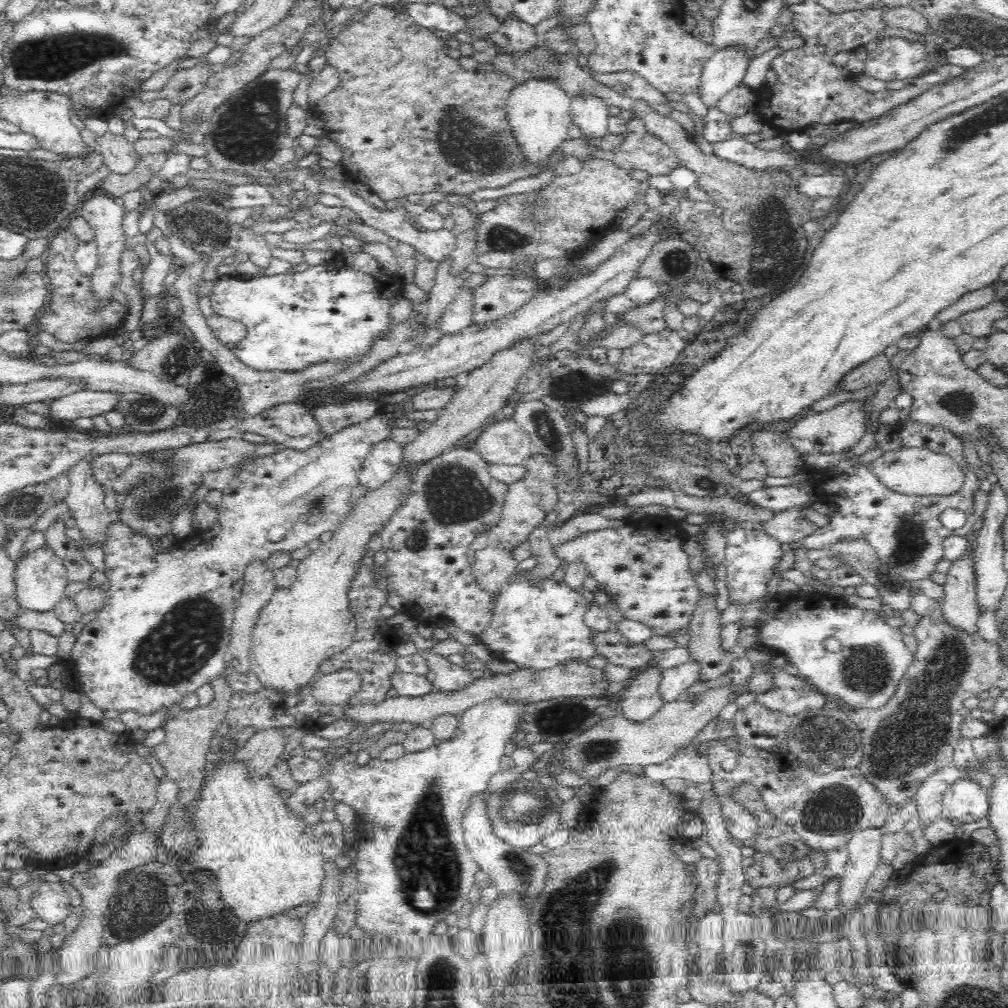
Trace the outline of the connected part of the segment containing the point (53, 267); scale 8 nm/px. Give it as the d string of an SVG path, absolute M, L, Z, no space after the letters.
M66 228L55 233L48 250L43 256L46 276L50 280L50 302L46 304L46 310L38 322L41 330L46 330L61 342L80 345L84 340L102 338L107 336L118 326L118 320L122 316L120 304L110 306L109 310L99 308L91 293L91 277L79 273L74 260L74 252L78 248L75 234L68 232Z

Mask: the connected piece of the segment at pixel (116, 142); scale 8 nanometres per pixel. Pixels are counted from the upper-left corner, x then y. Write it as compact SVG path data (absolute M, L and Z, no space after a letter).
M106 132L96 139L98 152L103 156L103 164L112 174L126 176L136 168L138 153L133 143L122 135Z

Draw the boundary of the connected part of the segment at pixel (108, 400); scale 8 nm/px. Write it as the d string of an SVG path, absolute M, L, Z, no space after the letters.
M82 389L49 402L51 407L49 419L52 421L90 419L92 416L100 416L113 410L114 406L120 402L120 398L122 398L121 392Z

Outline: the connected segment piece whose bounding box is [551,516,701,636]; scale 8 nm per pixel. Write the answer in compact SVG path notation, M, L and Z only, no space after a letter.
M654 516L638 518L624 528L582 533L575 539L551 545L551 549L561 564L584 564L586 575L596 580L608 598L614 598L624 619L646 624L654 636L666 636L689 626L701 598L684 551L686 538L679 522Z

